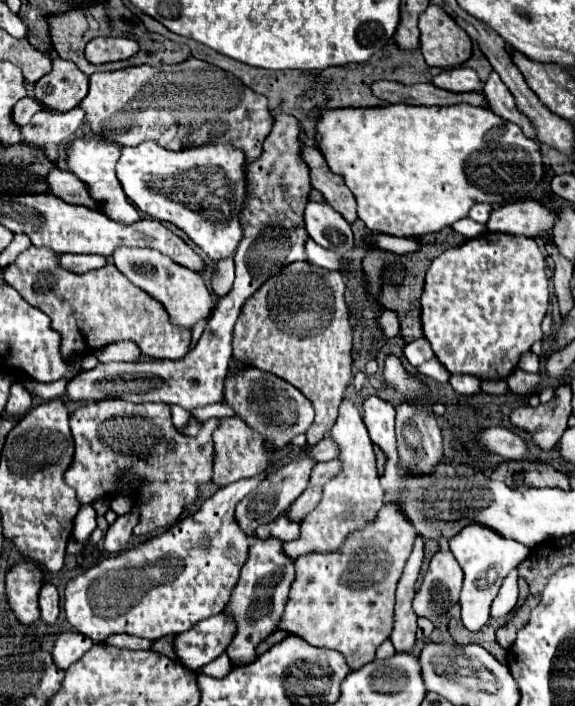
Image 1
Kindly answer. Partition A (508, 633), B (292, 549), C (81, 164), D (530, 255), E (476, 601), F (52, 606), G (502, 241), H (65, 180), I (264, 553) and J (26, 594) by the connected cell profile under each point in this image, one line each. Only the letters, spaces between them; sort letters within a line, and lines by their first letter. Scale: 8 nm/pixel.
A
B
C
D G
E
F
H
I
J

